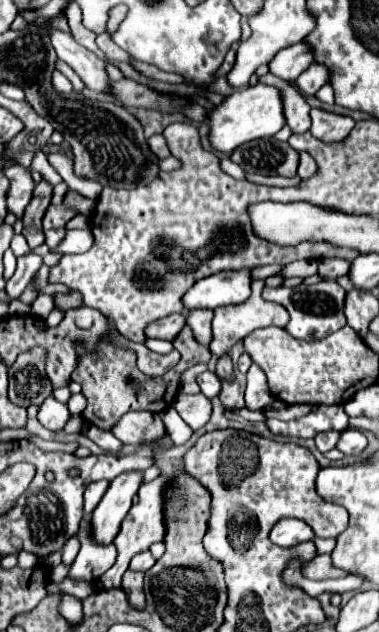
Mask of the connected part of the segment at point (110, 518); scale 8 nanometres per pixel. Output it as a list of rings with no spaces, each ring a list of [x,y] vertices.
[[[128,471],[120,473],[116,479],[110,481],[110,487],[98,507],[92,513],[92,529],[94,539],[98,543],[112,543],[122,519],[132,507],[132,499],[138,493],[142,485],[142,473],[140,471]]]

